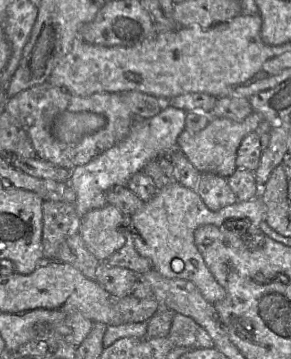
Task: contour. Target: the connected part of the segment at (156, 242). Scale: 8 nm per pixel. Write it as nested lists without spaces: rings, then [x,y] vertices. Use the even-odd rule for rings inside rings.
[[[177,182],[160,189],[152,200],[145,202],[140,210],[131,215],[132,224],[129,230],[133,234],[136,251],[151,261],[153,269],[166,278],[193,282],[203,298],[215,304],[225,298],[226,292],[215,279],[197,249],[194,241],[195,230],[202,225],[211,224],[221,227],[224,224],[230,230],[234,230],[235,225],[237,228],[242,226],[239,231],[243,232],[248,228],[246,223],[249,220],[250,224],[260,226],[265,217],[266,205],[261,197],[245,202],[237,201],[218,211],[212,211],[197,192]]]

